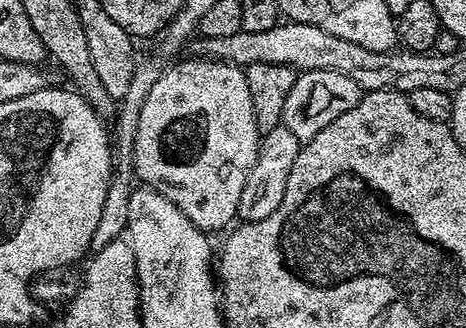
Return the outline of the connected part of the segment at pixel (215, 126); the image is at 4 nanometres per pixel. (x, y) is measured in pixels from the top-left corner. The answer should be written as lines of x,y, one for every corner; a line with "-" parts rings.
205,56
193,57
176,63
171,70
163,69
156,84
152,84
148,100
140,108
134,133
134,170
141,185
168,196
196,228
225,231
238,218
240,194
244,192
244,184
248,184
252,164
256,164
260,141
256,112
252,112
252,92
248,90
243,67

